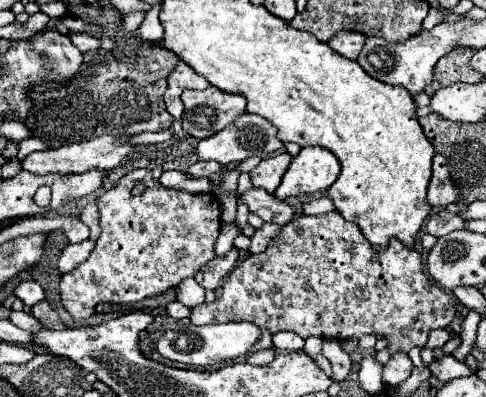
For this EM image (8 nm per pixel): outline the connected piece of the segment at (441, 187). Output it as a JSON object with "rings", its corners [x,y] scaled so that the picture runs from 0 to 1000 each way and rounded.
{"rings":[[[899,388],[891,398],[891,448],[883,458],[879,504],[891,519],[903,519],[903,524],[916,524],[920,514],[932,514],[932,509],[944,509],[949,504],[949,489],[936,474],[932,453],[928,453],[928,438],[920,428],[916,398],[907,388]]]}

